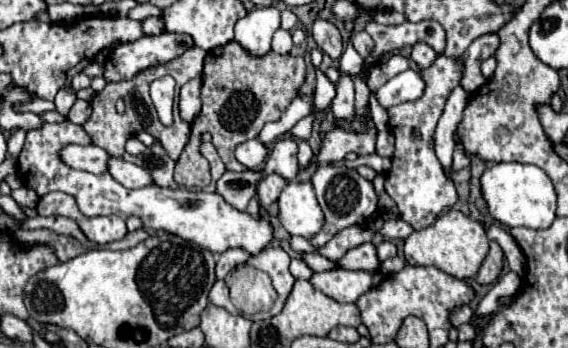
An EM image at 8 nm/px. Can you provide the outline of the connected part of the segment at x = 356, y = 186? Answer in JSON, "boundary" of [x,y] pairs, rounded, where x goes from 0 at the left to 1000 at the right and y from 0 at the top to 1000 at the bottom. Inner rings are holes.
{"boundary":[[[567,471],[556,500],[549,506],[549,534],[556,546],[556,569],[563,580],[563,598],[570,603],[574,638],[567,661],[546,690],[553,713],[574,707],[599,661],[613,649],[648,649],[655,638],[655,615],[665,609],[665,563],[658,552],[655,523],[644,523],[627,489],[616,483],[592,483],[581,471]]]}

